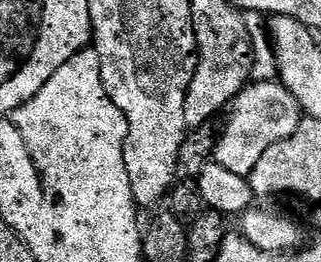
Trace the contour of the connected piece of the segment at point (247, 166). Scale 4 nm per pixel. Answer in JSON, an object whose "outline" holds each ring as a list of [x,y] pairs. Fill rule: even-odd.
{"outline":[[[252,81],[229,107],[227,123],[224,126],[222,124],[221,133],[218,135],[214,161],[219,162],[221,168],[229,168],[229,172],[250,176],[253,168],[257,168],[257,160],[261,160],[265,151],[273,148],[273,144],[281,144],[281,140],[293,136],[293,132],[297,132],[297,128],[303,123],[304,117],[297,100],[282,82]]]}

